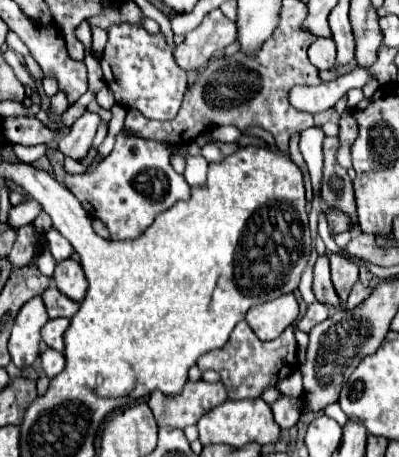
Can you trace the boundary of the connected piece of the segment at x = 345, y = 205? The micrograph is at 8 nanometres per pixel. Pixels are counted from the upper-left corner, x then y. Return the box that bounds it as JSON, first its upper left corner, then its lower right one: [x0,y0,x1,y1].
[322,137,356,229]

